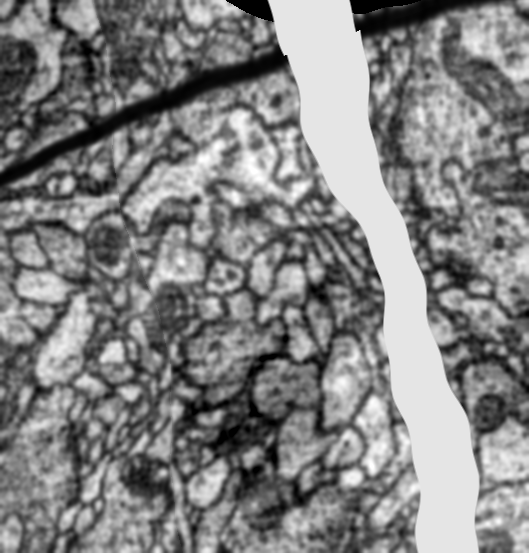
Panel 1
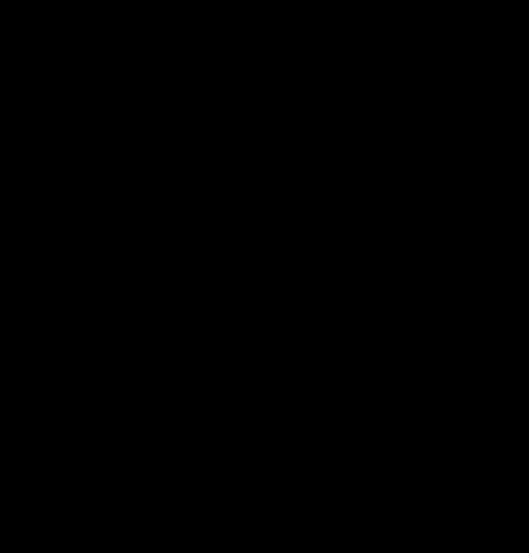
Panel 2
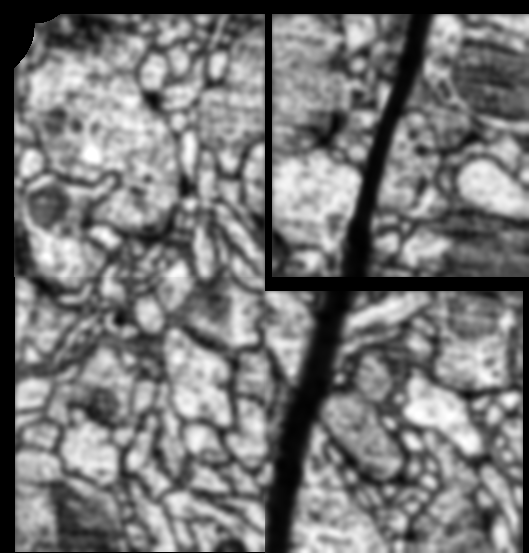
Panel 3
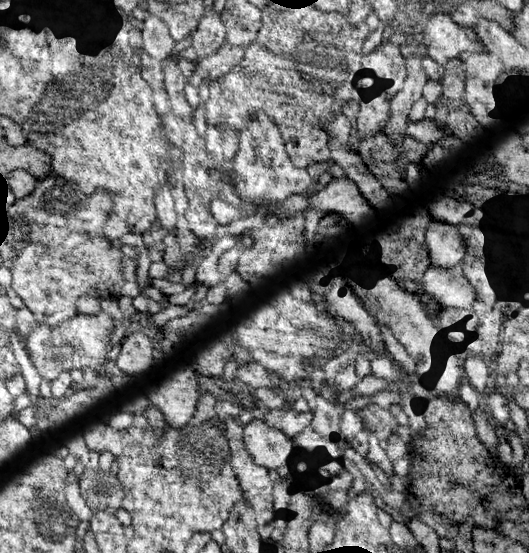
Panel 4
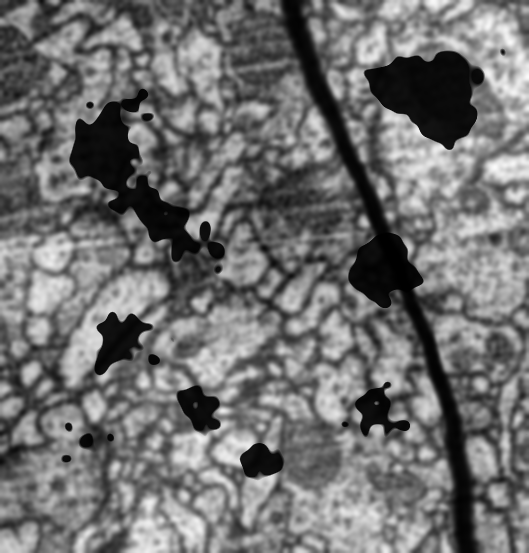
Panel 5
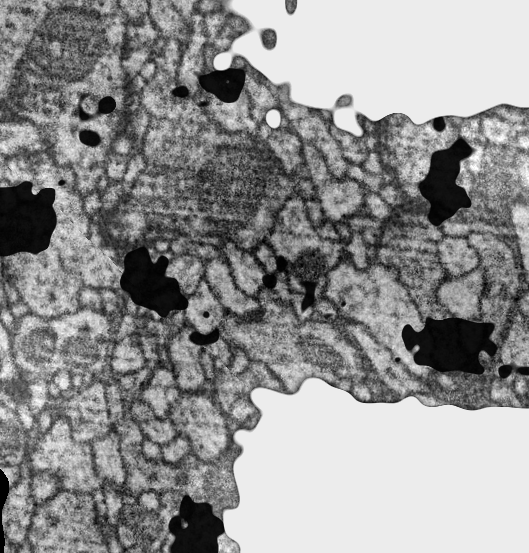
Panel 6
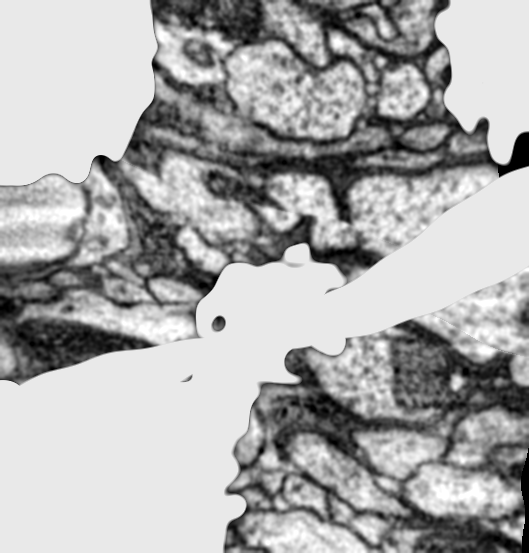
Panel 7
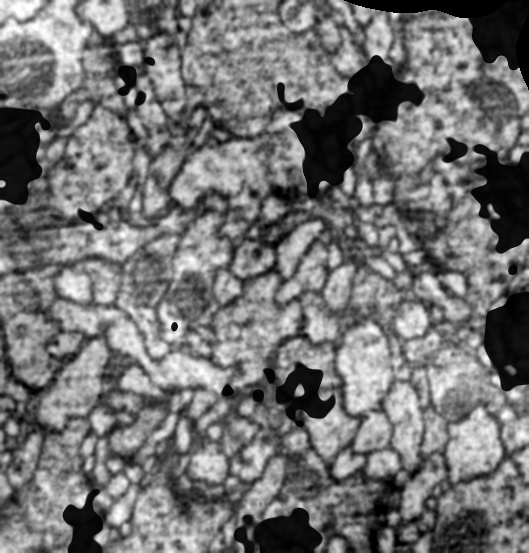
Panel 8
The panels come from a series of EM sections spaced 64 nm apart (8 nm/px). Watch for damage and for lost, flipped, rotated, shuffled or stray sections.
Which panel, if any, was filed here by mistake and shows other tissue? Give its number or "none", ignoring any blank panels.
7

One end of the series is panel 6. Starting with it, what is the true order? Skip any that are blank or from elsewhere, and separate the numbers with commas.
6, 5, 4, 1, 8, 3

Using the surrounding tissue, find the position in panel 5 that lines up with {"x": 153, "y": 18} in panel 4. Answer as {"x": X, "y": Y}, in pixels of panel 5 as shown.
{"x": 375, "y": 32}

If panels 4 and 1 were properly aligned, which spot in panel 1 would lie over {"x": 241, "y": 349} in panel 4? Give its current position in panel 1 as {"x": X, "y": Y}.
{"x": 244, "y": 392}

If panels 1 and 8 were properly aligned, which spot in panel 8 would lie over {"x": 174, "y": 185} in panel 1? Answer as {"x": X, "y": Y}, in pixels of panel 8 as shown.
{"x": 217, "y": 172}

